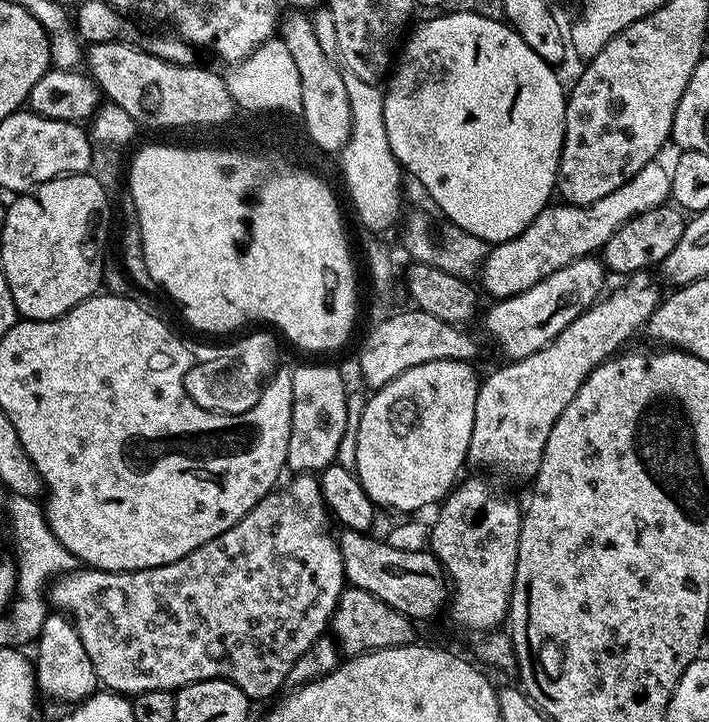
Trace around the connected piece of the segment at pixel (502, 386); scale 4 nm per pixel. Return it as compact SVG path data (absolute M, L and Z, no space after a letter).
M647 271L633 272L623 283L624 285L617 292L609 291L591 308L587 308L578 318L574 318L574 322L570 322L570 326L566 326L566 330L562 330L562 334L558 334L558 338L554 338L545 348L521 360L505 363L505 368L490 373L485 380L483 377L478 398L474 402L474 430L470 434L468 447L467 463L476 467L473 469L497 468L500 472L509 472L520 480L526 479L525 481L538 474L546 438L550 438L550 430L554 430L554 422L558 422L562 410L570 406L582 382L586 382L588 375L598 365L617 355L627 345L624 343L639 328L641 331L647 325L650 314L654 314L654 310L660 305L662 291L660 292L655 278Z

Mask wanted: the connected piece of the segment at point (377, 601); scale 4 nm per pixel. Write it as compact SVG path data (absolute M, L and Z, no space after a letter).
M345 587L340 595L338 606L332 615L331 635L340 645L345 657L361 656L363 652L377 652L383 648L397 648L403 644L413 643L417 639L417 625L406 614L394 610L394 606L386 606L382 598L374 598L361 588Z

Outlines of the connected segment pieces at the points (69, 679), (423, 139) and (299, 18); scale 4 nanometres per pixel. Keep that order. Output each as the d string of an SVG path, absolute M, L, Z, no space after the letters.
M63 614L45 615L44 625L40 628L40 634L34 641L34 671L36 674L36 686L41 693L44 692L52 700L65 700L65 705L75 706L97 691L98 681L96 671L90 662L90 654L86 654L86 646L82 644L82 638L75 624Z
M447 12L433 15L436 16L433 20L418 25L416 29L413 27L412 37L410 32L399 49L398 59L391 69L390 79L383 93L386 138L401 169L407 175L409 172L428 191L429 198L444 211L449 225L469 232L474 238L484 241L489 246L495 246L523 234L530 226L530 222L538 218L541 210L548 207L557 191L556 173L560 171L560 151L564 145L566 88L560 85L560 80L556 77L557 69L542 58L538 58L538 54L534 54L534 50L530 50L530 46L522 42L522 38L513 30L511 24L500 18L491 20L480 12Z
M292 10L288 14L279 25L278 36L294 57L294 66L298 66L298 78L302 82L300 112L304 116L303 131L322 153L339 153L352 132L352 107L346 94L344 72L329 52L322 50L318 34L312 25L313 17L300 10Z

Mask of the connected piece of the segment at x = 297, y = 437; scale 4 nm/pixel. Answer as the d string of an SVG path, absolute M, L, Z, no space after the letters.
M304 364L301 368L291 369L292 385L292 425L288 443L287 467L296 474L319 474L334 463L338 446L347 432L347 398L349 386L344 385L344 376L336 368L327 368L324 364Z

